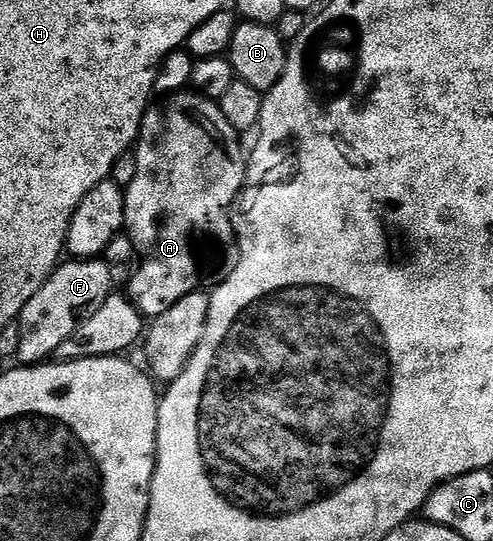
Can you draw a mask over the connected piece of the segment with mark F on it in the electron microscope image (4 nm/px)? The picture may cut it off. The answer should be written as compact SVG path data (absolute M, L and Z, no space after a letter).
M103 258L61 262L42 289L38 289L22 309L18 320L22 341L18 341L16 359L24 365L35 365L55 356L58 345L62 345L62 341L66 341L80 322L94 313L94 309L98 309L113 291L110 269Z

